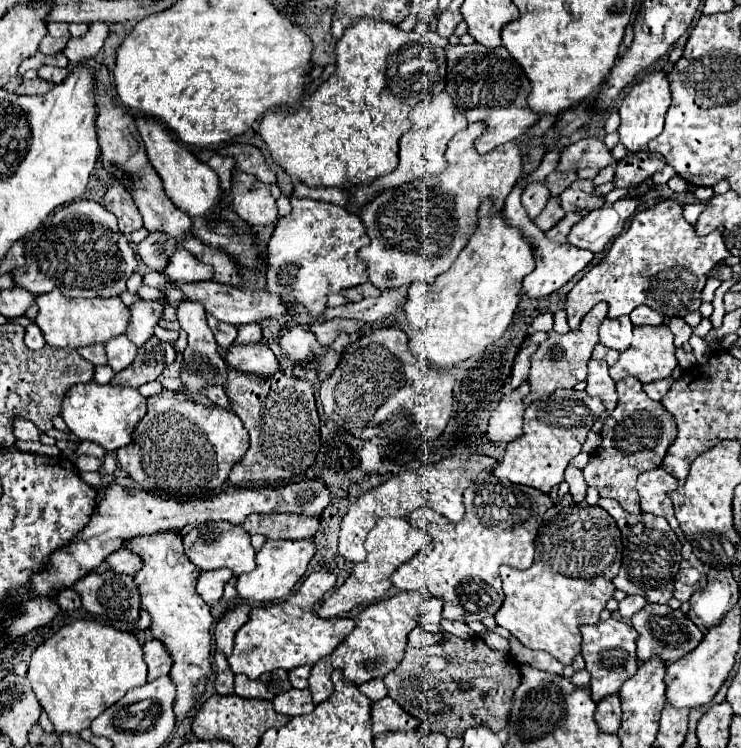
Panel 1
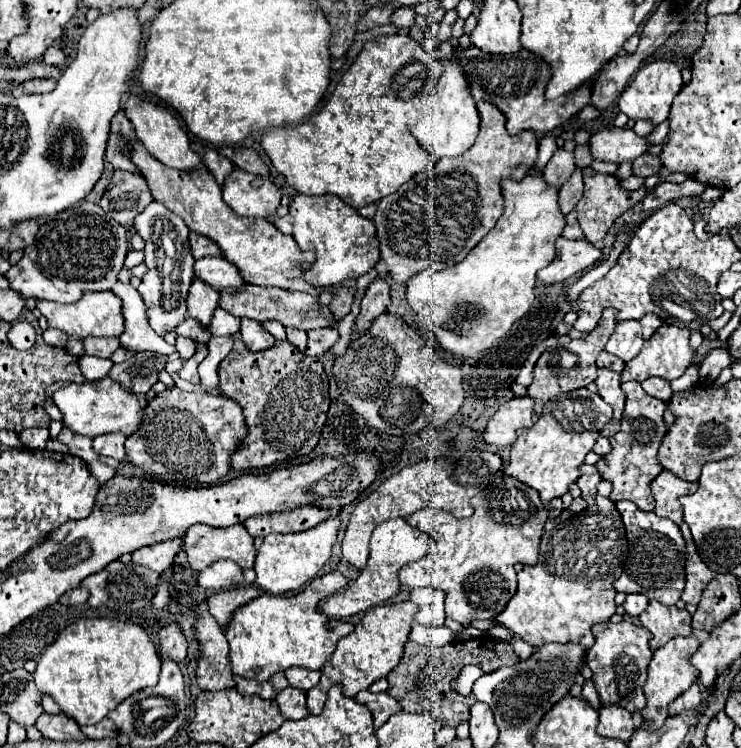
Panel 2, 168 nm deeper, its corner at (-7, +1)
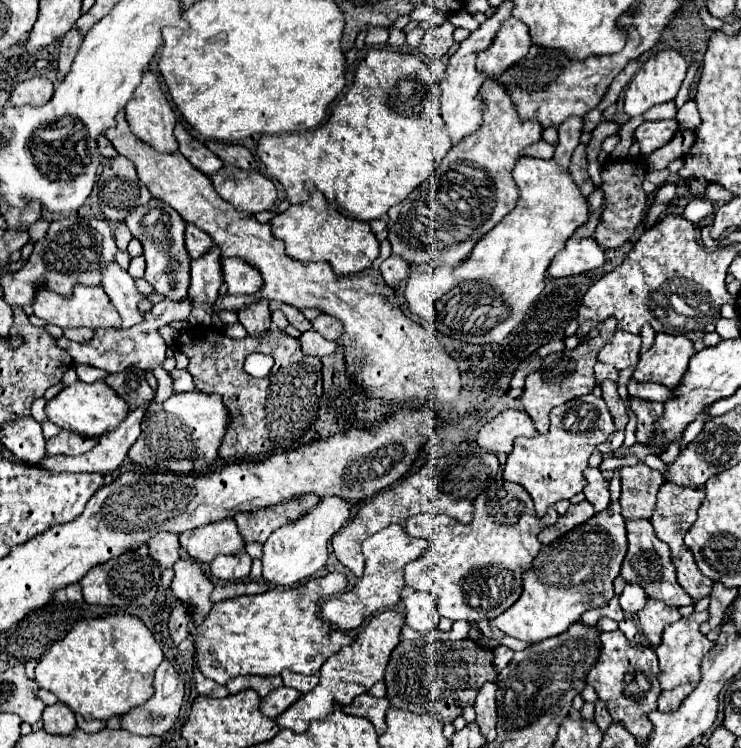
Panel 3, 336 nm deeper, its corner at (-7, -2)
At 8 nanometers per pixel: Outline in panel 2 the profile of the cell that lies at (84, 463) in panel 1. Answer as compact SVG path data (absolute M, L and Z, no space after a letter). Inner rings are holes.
M62 427L62 431L60 431L58 439L60 439L64 445L68 445L68 449L70 449L70 453L72 453L72 455L80 457L80 459L82 459L82 461L86 461L88 465L90 465L92 461L102 461L102 463L110 465L112 469L116 469L116 467L120 465L116 459L110 459L110 457L100 457L100 455L92 449L92 439L90 439L90 437L78 435L78 433L70 431L68 427Z

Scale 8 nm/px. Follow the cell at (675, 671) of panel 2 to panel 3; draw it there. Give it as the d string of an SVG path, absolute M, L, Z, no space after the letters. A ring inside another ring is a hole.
M708 610L704 612L694 612L688 618L680 618L678 622L670 624L668 628L664 628L662 634L662 642L656 648L658 660L660 660L660 688L662 690L672 690L680 684L692 684L696 686L700 682L700 662L702 658L714 648L714 642L710 642L702 632L700 632L700 624L708 620Z

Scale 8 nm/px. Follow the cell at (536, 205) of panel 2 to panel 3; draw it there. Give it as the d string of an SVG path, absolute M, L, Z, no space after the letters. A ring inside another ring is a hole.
M522 156L514 168L514 180L520 188L520 200L516 208L500 222L480 244L476 244L474 252L456 268L450 266L418 266L412 268L406 286L406 300L416 316L436 322L434 302L450 292L454 286L466 282L488 282L492 288L492 296L476 296L470 310L460 310L468 316L458 316L452 320L450 338L468 342L468 344L486 344L486 342L502 342L512 328L516 328L526 316L528 308L544 290L546 270L552 258L564 248L566 240L586 224L588 220L588 198L582 196L574 178L566 168L560 168L552 158L538 160L530 156ZM554 202L554 204L552 204ZM420 298L420 304L418 304ZM488 328L488 330L486 330Z

